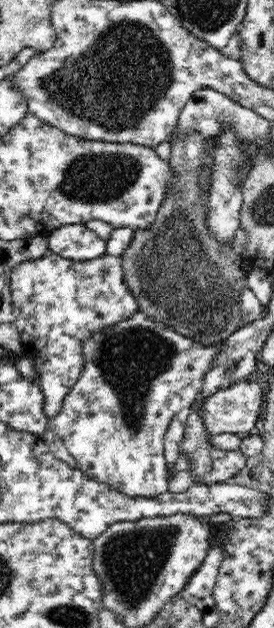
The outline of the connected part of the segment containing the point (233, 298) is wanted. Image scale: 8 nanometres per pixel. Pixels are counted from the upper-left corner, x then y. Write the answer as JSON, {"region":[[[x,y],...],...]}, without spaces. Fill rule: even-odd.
{"region":[[[198,131],[171,142],[169,162],[174,178],[170,194],[166,194],[154,224],[146,231],[135,231],[121,259],[125,286],[136,298],[139,312],[206,346],[225,343],[242,326],[240,294],[247,283],[240,256],[230,244],[215,242],[205,228],[207,202],[198,198],[202,188],[197,184],[198,168],[194,168],[198,159],[206,156],[202,142]]]}

